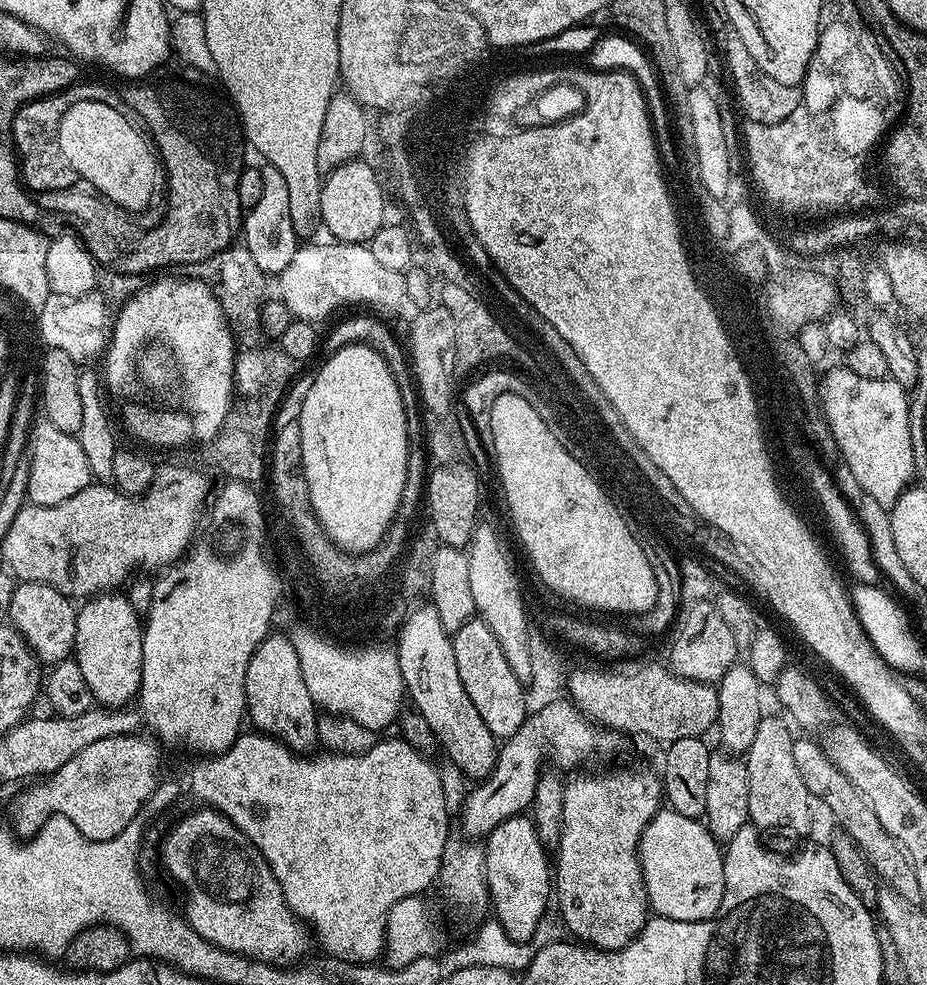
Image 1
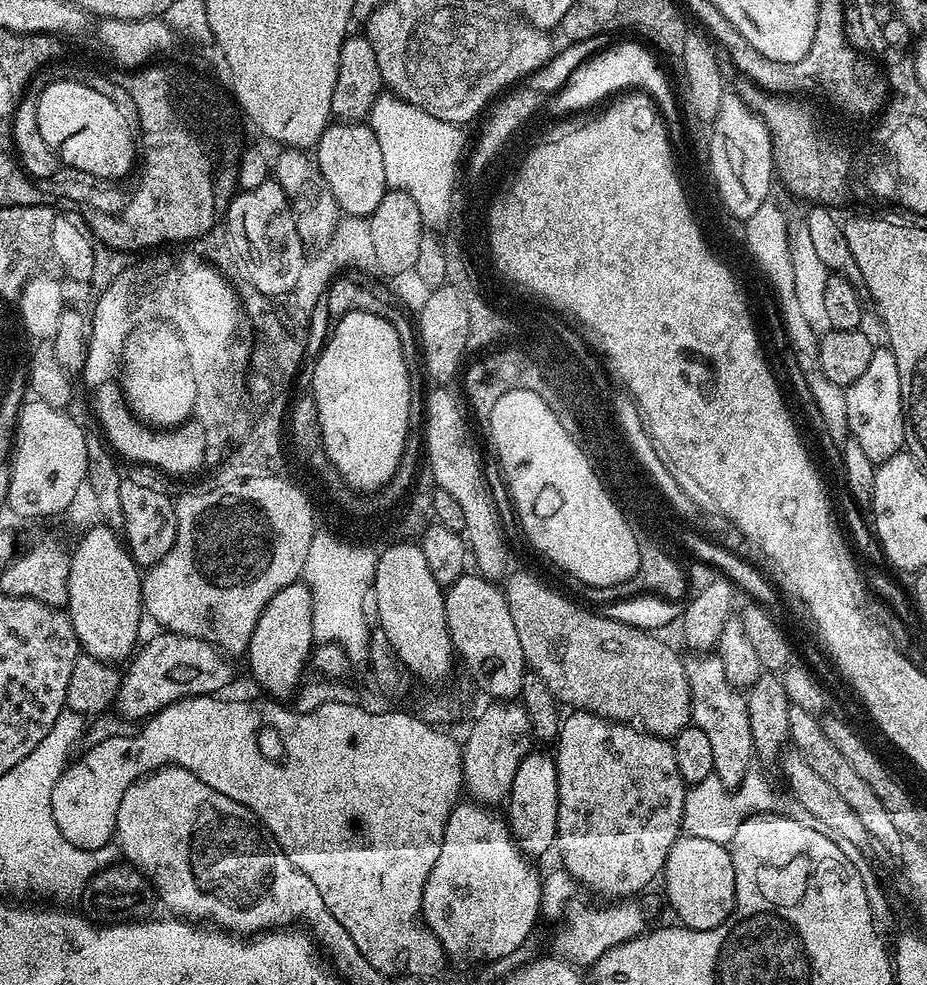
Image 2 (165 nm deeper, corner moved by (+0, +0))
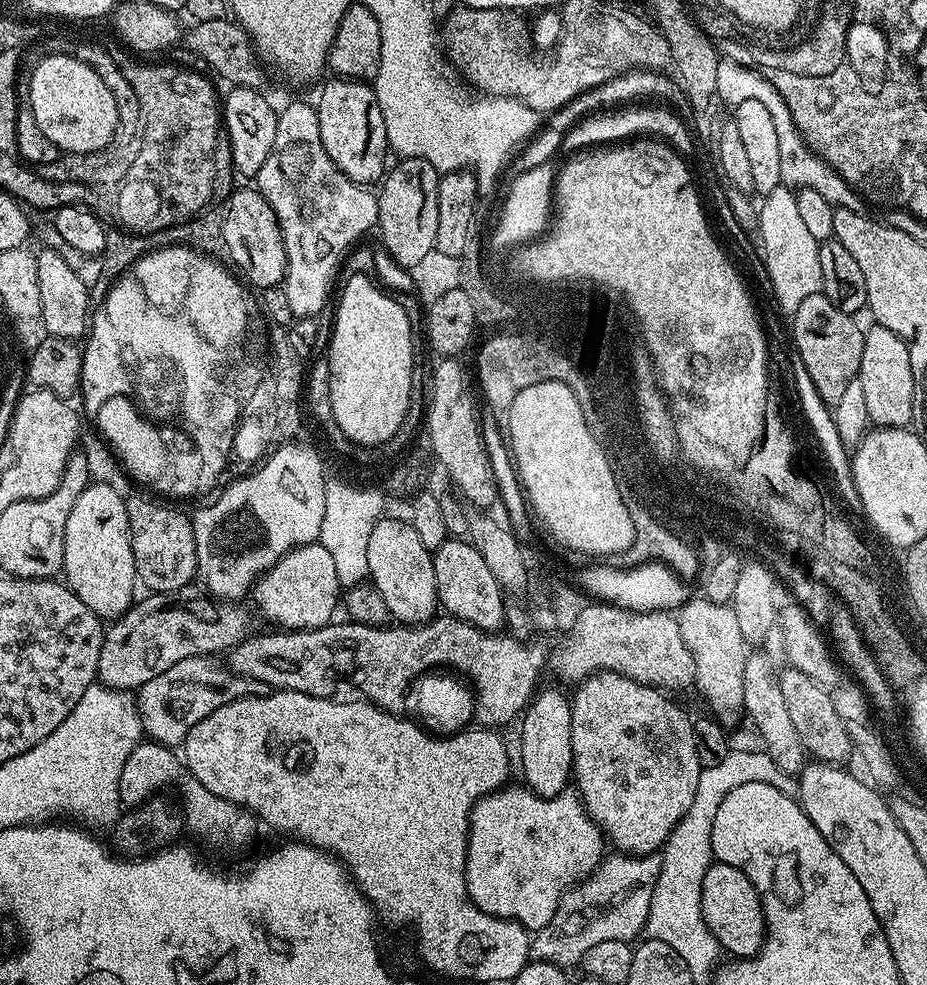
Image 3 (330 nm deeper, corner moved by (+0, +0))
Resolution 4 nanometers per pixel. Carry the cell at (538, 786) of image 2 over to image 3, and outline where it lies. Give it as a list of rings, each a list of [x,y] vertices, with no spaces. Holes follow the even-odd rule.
[[[563,687],[544,688],[533,695],[522,713],[524,725],[520,728],[520,768],[524,771],[523,783],[531,788],[536,796],[556,796],[569,787],[572,774],[572,702]]]

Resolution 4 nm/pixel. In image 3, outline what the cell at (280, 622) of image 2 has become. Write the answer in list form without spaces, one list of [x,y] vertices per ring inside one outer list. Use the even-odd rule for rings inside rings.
[[[318,542],[303,544],[301,548],[293,548],[279,560],[269,572],[265,572],[254,585],[254,597],[260,612],[269,620],[269,625],[280,630],[299,630],[302,628],[321,628],[333,623],[332,616],[338,612],[338,605],[342,600],[342,585],[338,578],[338,570],[334,570],[334,557],[326,546]]]

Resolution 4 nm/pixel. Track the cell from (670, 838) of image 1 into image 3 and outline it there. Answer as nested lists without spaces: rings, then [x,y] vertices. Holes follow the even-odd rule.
[[[714,862],[706,870],[706,878],[702,884],[702,908],[704,921],[719,942],[725,953],[733,952],[736,958],[747,958],[756,955],[764,944],[766,925],[764,923],[764,905],[762,903],[761,889],[751,880],[741,868],[729,864]]]

